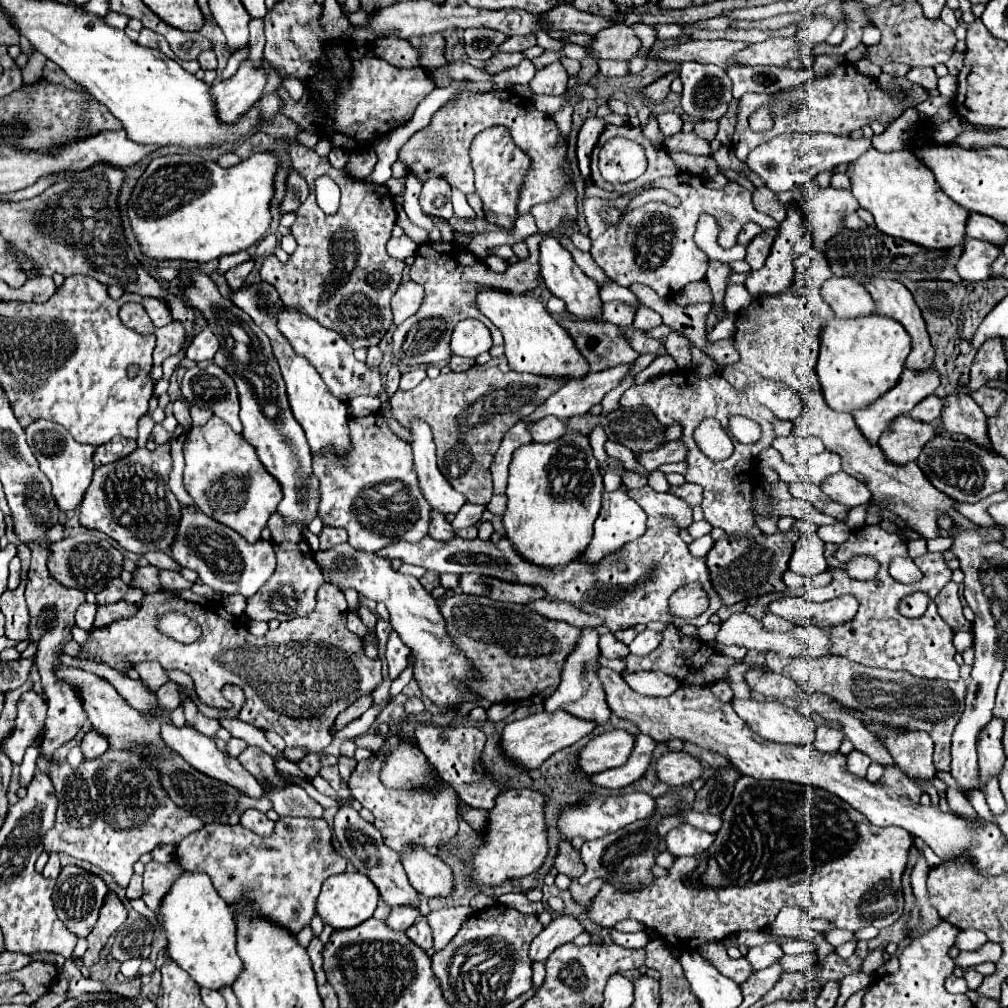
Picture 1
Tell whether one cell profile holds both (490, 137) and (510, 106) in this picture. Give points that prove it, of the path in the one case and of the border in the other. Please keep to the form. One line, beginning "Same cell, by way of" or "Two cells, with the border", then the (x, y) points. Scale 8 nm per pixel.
Two cells, with the border (476, 190), (469, 150), (475, 136), (491, 126), (503, 125), (509, 128), (515, 144), (531, 157), (532, 166), (525, 180)

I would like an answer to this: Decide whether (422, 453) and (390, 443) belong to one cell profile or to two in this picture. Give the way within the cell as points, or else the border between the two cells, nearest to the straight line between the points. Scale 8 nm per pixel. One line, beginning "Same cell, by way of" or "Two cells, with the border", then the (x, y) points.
Two cells, with the border (410, 444), (413, 455), (414, 473), (416, 473), (417, 475), (417, 482), (421, 494), (425, 497), (425, 500), (431, 505), (432, 509)

